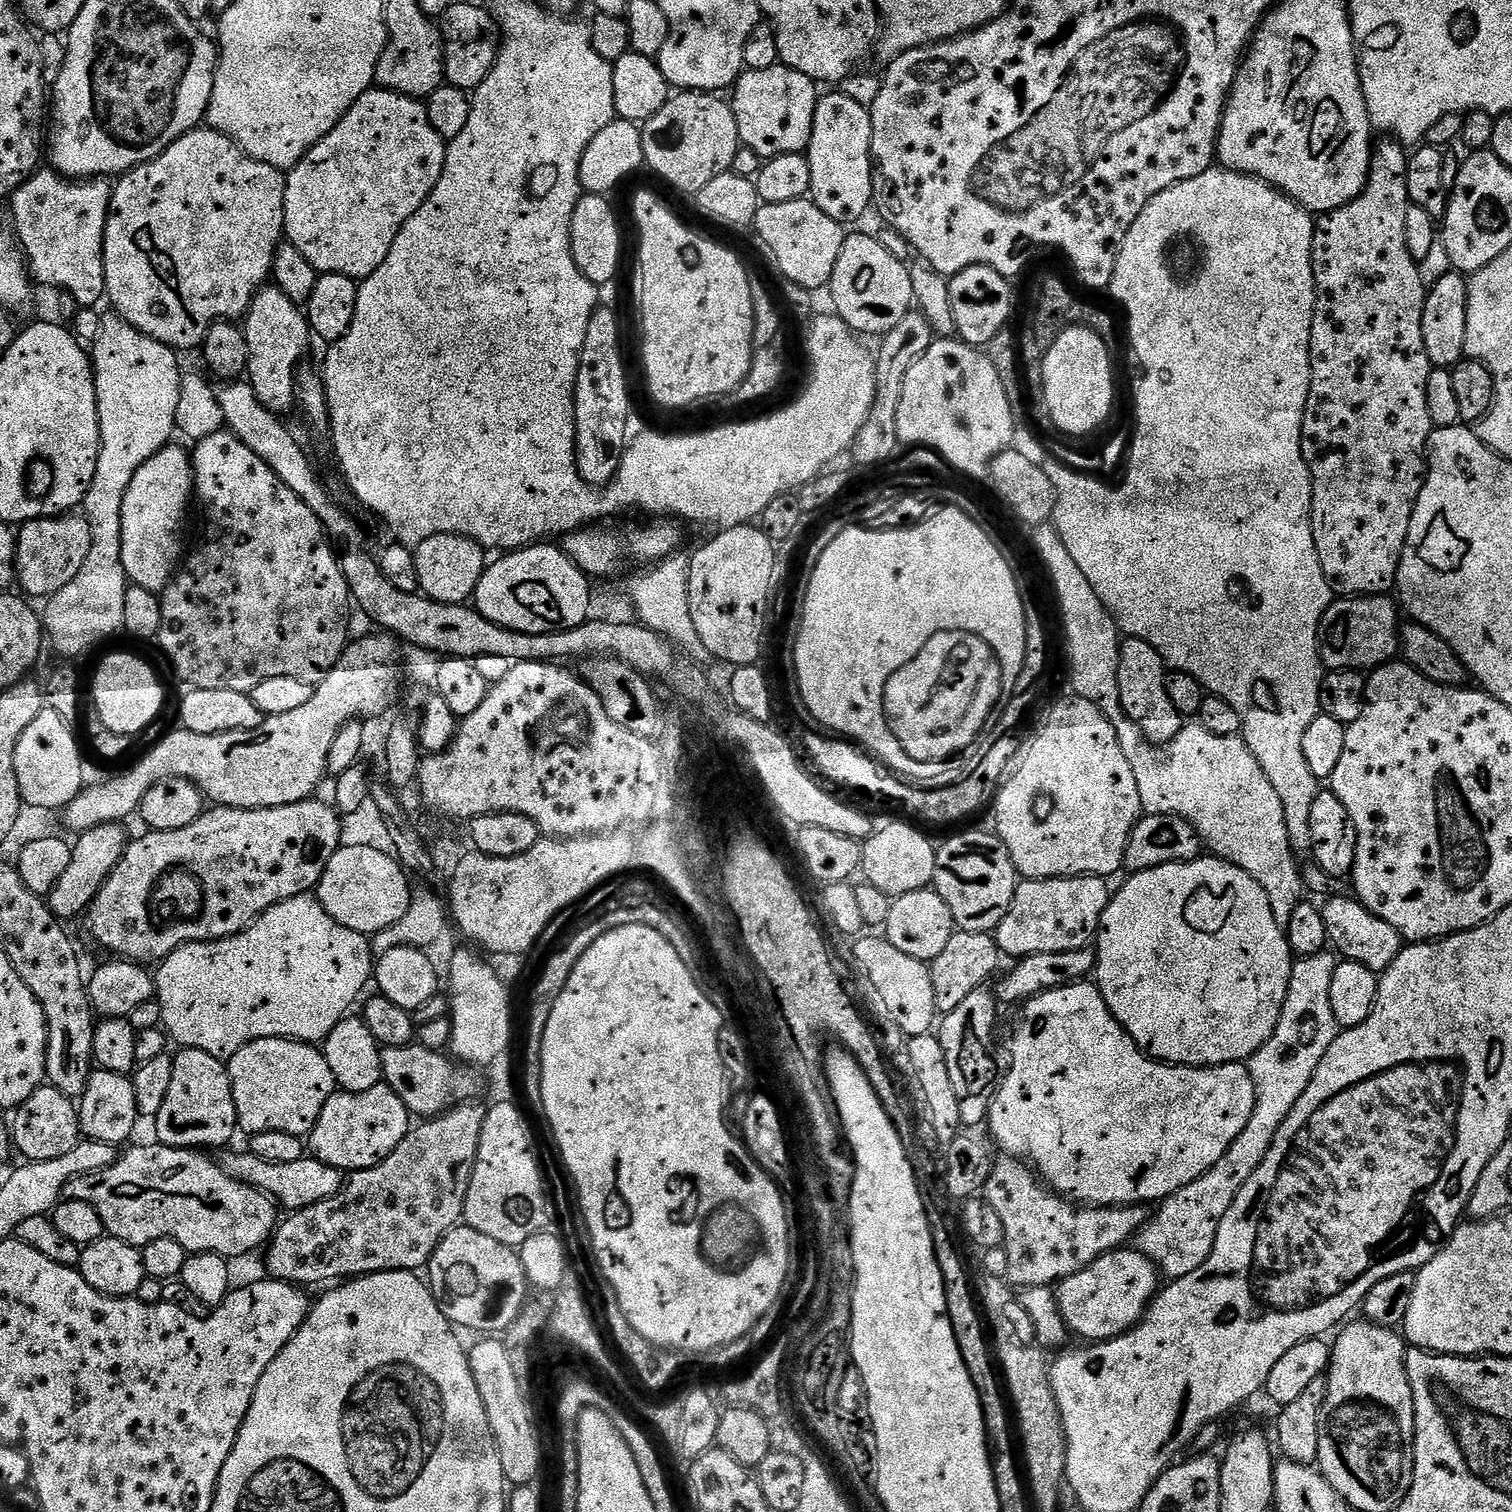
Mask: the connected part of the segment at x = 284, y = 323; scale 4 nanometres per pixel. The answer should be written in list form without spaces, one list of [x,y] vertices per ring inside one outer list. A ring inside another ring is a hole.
[[[264,286],[252,297],[246,315],[242,320],[244,337],[250,346],[250,358],[248,359],[248,371],[246,373],[247,383],[252,385],[254,394],[258,396],[258,402],[275,414],[284,414],[289,407],[293,407],[296,399],[296,369],[301,367],[304,351],[308,348],[310,341],[310,329],[308,327],[307,315],[302,311],[301,305],[290,302],[282,290],[275,286]]]

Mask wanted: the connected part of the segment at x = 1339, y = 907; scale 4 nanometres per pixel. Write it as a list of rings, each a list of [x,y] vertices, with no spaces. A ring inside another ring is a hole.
[[[1352,896],[1327,897],[1323,901],[1320,913],[1326,922],[1328,943],[1343,959],[1364,964],[1371,972],[1379,974],[1388,969],[1394,958],[1398,958],[1402,947],[1402,938],[1398,930],[1394,930],[1390,922],[1382,922],[1382,918],[1375,916],[1359,900]]]

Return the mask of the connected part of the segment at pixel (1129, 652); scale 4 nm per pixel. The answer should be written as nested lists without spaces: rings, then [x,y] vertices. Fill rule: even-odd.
[[[1128,638],[1121,643],[1118,658],[1120,705],[1128,720],[1138,726],[1144,739],[1153,746],[1166,744],[1174,739],[1186,723],[1185,717],[1180,716],[1178,710],[1174,710],[1169,696],[1166,695],[1167,677],[1165,662],[1158,650],[1150,646],[1150,642]]]

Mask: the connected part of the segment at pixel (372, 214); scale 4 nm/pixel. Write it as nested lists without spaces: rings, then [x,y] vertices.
[[[379,86],[369,88],[362,94],[362,98],[358,98],[358,102],[354,102],[354,106],[350,106],[350,110],[346,110],[342,122],[338,122],[338,126],[334,126],[334,130],[330,130],[330,134],[326,134],[326,138],[316,143],[287,173],[284,199],[284,236],[287,243],[298,246],[299,252],[309,260],[310,266],[314,266],[318,273],[342,274],[357,282],[367,280],[370,274],[374,274],[374,270],[378,270],[378,266],[382,266],[382,262],[386,262],[390,246],[394,246],[394,238],[398,238],[402,226],[406,226],[406,222],[419,210],[422,202],[426,202],[434,186],[438,186],[438,178],[442,178],[442,166],[446,162],[447,149],[448,145],[440,137],[438,130],[430,126],[427,107],[419,99]]]

